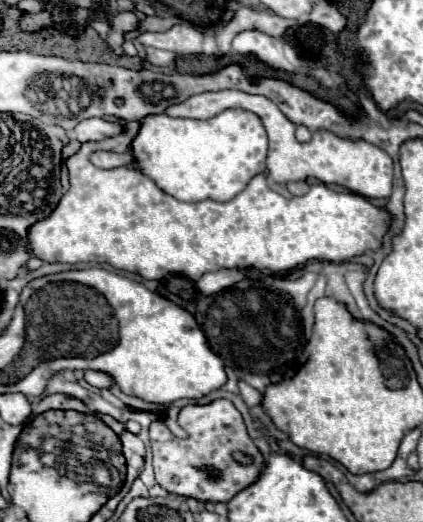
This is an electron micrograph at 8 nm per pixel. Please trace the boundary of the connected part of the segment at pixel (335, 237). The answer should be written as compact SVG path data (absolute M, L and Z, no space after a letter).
M126 122L120 134L100 142L84 142L80 150L66 160L70 190L64 192L52 214L28 228L28 250L32 256L48 264L110 264L118 270L140 274L146 280L162 280L166 274L182 274L196 282L202 274L222 268L270 268L272 272L290 272L310 260L344 262L366 250L376 250L382 244L382 236L388 230L388 214L372 206L364 196L352 192L334 192L326 184L310 186L310 192L304 196L284 198L268 186L264 174L258 174L238 196L228 202L202 200L190 204L166 194L136 168L100 170L90 162L90 154L94 150L132 152L132 140L138 136L138 130L140 122Z

